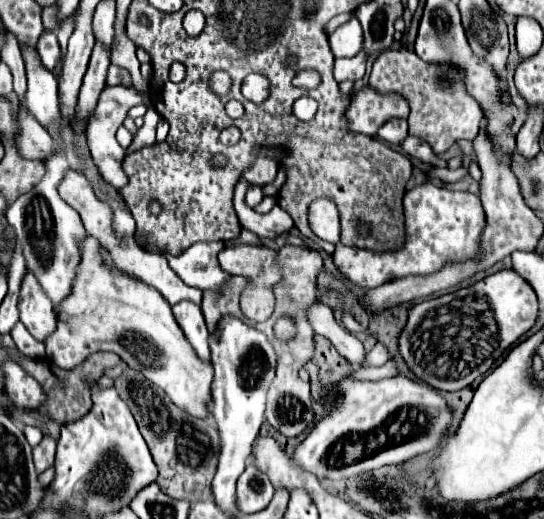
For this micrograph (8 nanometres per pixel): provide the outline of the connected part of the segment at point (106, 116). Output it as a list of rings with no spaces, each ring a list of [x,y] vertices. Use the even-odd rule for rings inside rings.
[[[105,87],[99,95],[99,101],[93,109],[93,113],[89,115],[89,121],[87,121],[87,129],[85,129],[85,137],[87,137],[87,145],[91,149],[91,157],[95,161],[95,165],[101,169],[101,171],[117,171],[117,175],[121,175],[121,163],[127,155],[127,149],[123,149],[117,139],[115,139],[115,131],[121,127],[123,119],[127,117],[127,111],[133,107],[133,105],[139,105],[143,99],[141,95],[137,95],[137,91],[129,91],[129,87]]]

